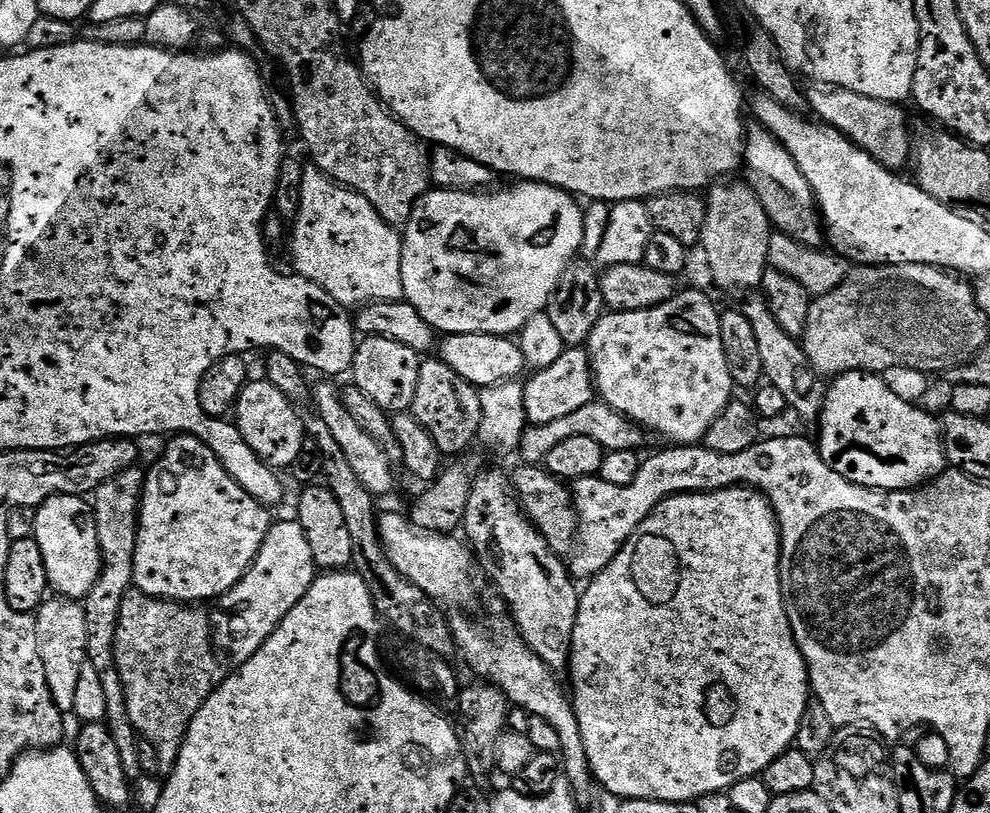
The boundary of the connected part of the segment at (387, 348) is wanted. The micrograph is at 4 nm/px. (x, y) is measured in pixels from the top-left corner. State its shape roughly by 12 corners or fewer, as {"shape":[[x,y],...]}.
{"shape":[[381,336],[356,345],[355,387],[389,414],[418,394],[421,353]]}

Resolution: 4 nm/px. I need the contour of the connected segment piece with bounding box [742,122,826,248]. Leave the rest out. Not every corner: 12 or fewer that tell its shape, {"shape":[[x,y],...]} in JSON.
{"shape":[[747,125],[743,179],[775,231],[825,247],[814,190],[790,150]]}

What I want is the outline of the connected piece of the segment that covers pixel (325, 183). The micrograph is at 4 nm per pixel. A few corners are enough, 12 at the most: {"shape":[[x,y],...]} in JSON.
{"shape":[[305,167],[295,275],[349,310],[403,300],[401,233]]}

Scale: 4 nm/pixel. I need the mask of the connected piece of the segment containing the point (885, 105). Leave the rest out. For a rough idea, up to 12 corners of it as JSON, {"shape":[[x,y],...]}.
{"shape":[[832,84],[811,111],[883,168],[900,170],[912,136],[899,103]]}

